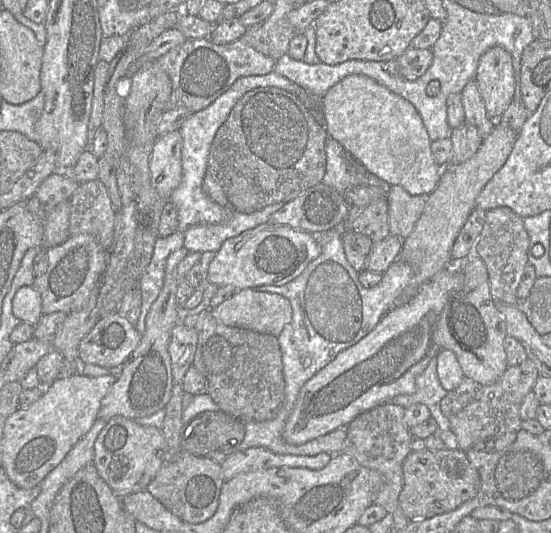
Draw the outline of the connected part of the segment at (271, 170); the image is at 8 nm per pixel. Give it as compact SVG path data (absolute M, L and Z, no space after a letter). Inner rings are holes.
M258 87L245 93L232 108L213 139L208 171L221 185L230 207L253 213L274 203L286 203L322 182L327 166L327 131L294 94L277 87Z

